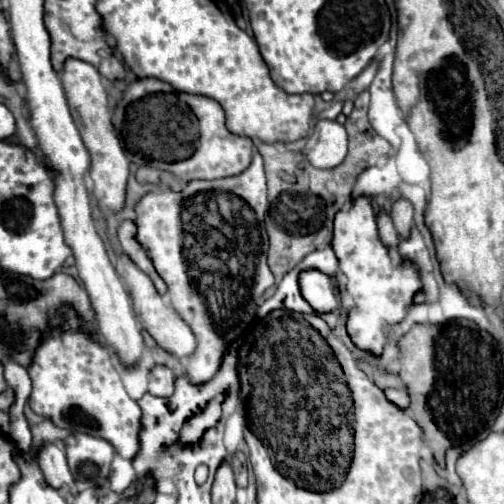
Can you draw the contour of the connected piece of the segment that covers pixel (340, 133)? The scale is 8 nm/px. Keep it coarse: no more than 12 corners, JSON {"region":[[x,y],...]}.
{"region":[[319,121],[307,139],[311,165],[331,169],[347,155],[347,133]]}

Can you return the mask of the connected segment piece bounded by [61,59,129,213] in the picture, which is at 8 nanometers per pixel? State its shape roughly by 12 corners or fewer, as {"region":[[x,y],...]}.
{"region":[[67,59],[61,71],[73,121],[91,153],[105,213],[123,209],[129,161],[103,79]]}

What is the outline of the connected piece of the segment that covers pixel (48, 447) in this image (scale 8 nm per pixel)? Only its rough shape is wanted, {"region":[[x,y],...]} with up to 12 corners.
{"region":[[55,443],[39,447],[37,461],[45,481],[59,489],[73,483],[65,451]]}

